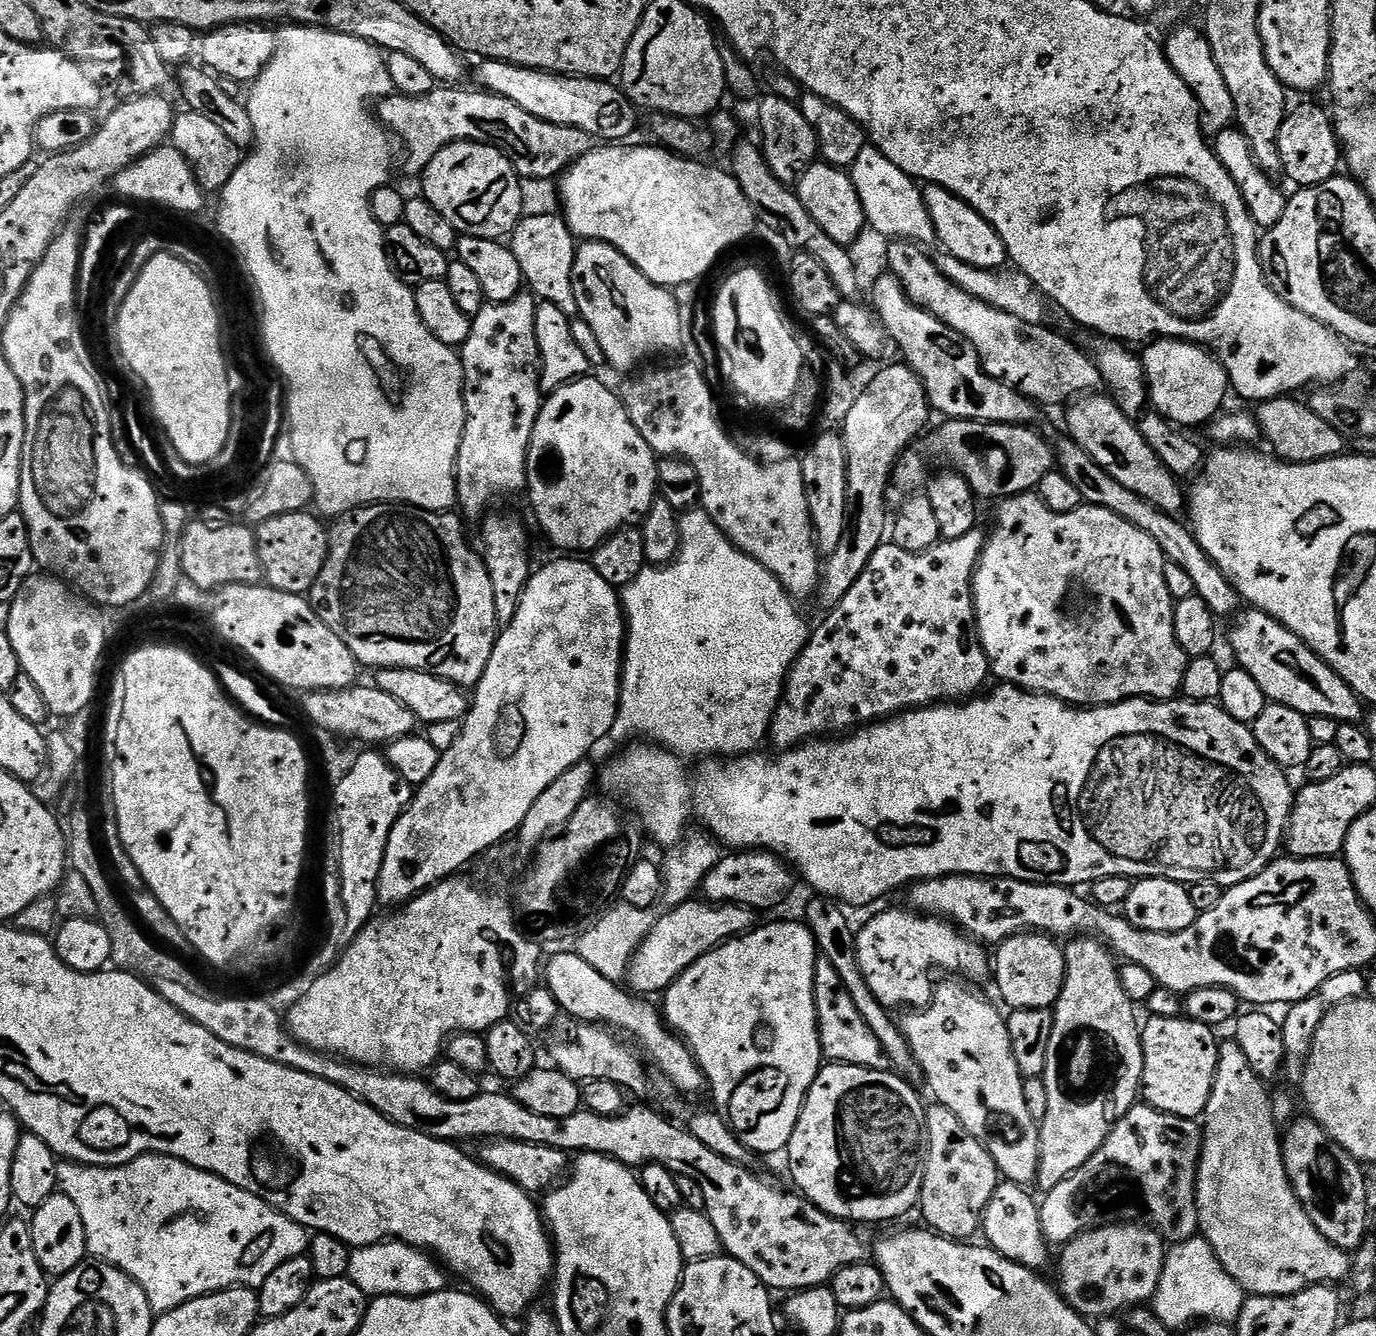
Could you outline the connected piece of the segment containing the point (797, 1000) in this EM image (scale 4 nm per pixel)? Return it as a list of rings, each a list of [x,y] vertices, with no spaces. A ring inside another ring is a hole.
[[[776,920],[773,924],[761,923],[753,927],[752,931],[745,932],[743,936],[736,936],[727,940],[714,950],[710,950],[694,966],[690,966],[676,979],[673,984],[664,989],[662,999],[662,1015],[665,1024],[688,1045],[692,1057],[700,1063],[704,1072],[707,1087],[712,1087],[712,1100],[717,1109],[722,1113],[729,1128],[735,1132],[740,1143],[748,1147],[749,1153],[756,1152],[780,1152],[787,1149],[790,1138],[794,1134],[794,1126],[798,1122],[800,1112],[804,1109],[804,1099],[808,1097],[808,1091],[812,1083],[816,1081],[822,1067],[822,1053],[820,1051],[820,1027],[816,1021],[816,1003],[814,1002],[814,970],[816,969],[816,958],[818,949],[816,939],[808,925],[796,920]]]

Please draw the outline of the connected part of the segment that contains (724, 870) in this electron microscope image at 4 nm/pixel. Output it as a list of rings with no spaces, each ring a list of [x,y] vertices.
[[[740,850],[735,854],[724,854],[721,855],[720,861],[714,866],[714,870],[710,870],[710,874],[706,874],[706,878],[704,879],[704,883],[702,885],[702,896],[705,901],[709,904],[737,904],[738,906],[742,906],[743,908],[750,908],[753,910],[761,910],[760,908],[776,908],[780,903],[783,902],[784,899],[787,898],[788,895],[792,892],[792,876],[794,880],[794,872],[791,867],[785,861],[781,860],[780,857],[776,856],[772,852],[765,852],[763,850]]]

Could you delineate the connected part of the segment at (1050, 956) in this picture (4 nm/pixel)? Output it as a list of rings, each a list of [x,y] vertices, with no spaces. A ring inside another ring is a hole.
[[[1043,934],[1011,936],[994,952],[994,980],[1002,999],[1013,1008],[1052,1008],[1064,985],[1064,948]]]

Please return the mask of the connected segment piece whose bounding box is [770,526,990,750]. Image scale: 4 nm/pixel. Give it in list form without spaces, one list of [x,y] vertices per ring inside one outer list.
[[[978,526],[970,534],[962,534],[962,538],[941,540],[925,552],[902,550],[902,546],[891,542],[880,544],[846,598],[825,615],[828,617],[824,624],[811,629],[808,645],[788,671],[784,693],[772,715],[770,744],[772,740],[776,750],[787,750],[809,740],[844,734],[889,716],[911,712],[913,708],[975,697],[983,689],[980,687],[984,679],[990,676],[988,656],[976,629],[972,597],[972,579],[985,541],[985,529]]]

